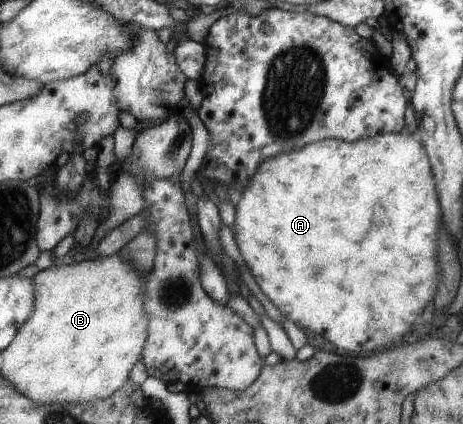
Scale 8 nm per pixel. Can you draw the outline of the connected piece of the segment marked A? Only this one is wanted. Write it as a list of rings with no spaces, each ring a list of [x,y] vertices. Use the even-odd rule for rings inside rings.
[[[400,130],[353,142],[326,138],[309,143],[302,149],[269,158],[259,166],[258,173],[241,191],[242,198],[235,207],[234,238],[252,275],[256,279],[262,279],[262,291],[281,311],[284,319],[302,323],[300,326],[303,329],[306,327],[308,333],[322,335],[326,341],[351,355],[370,353],[374,349],[392,345],[412,329],[416,317],[422,313],[422,309],[432,301],[436,293],[436,241],[440,225],[440,203],[436,193],[438,181],[435,180],[435,175],[432,175],[434,169],[430,167],[430,162],[427,149],[420,141],[418,133]]]

